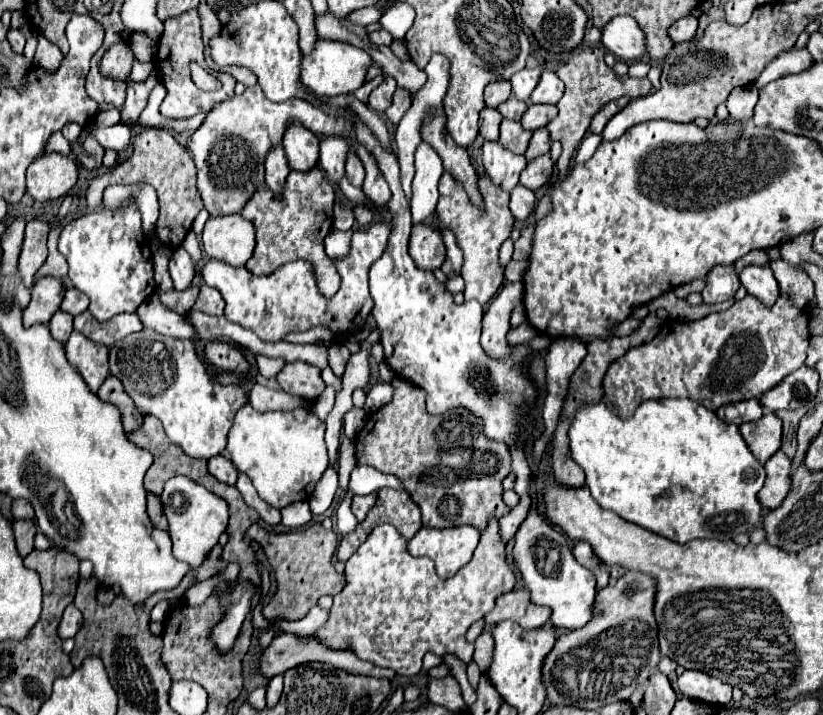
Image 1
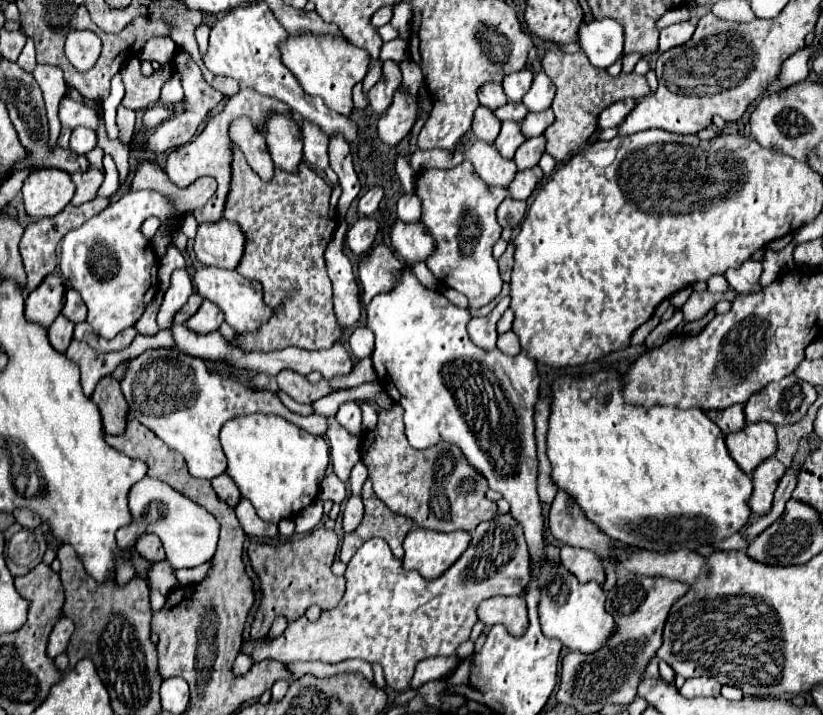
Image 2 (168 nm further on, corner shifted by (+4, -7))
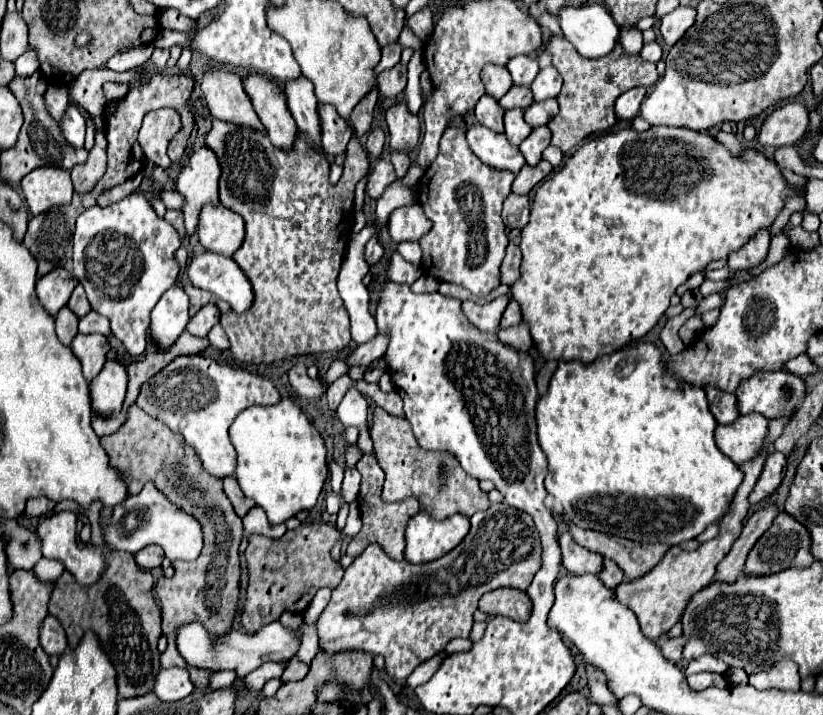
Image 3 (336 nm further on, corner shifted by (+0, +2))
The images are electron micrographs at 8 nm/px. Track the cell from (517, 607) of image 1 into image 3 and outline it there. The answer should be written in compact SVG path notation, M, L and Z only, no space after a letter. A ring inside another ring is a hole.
M497 588L479 600L479 610L489 616L507 616L515 622L525 622L531 614L531 600L515 588Z

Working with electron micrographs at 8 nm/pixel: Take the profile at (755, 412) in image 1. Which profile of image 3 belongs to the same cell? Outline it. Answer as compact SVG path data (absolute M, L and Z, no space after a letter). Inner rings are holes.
M705 386L705 392L707 392L711 414L715 416L715 420L719 424L731 424L737 420L739 412L737 412L737 396L735 394L721 392L715 386Z

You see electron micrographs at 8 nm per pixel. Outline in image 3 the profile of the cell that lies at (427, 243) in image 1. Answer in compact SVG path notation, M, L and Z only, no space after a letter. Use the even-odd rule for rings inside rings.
M419 204L413 206L403 206L391 212L387 220L389 234L395 242L405 242L405 240L419 240L425 236L431 228L431 220L425 216L423 208Z

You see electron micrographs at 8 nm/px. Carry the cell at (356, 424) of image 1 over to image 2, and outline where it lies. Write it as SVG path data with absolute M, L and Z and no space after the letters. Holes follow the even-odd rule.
M147 349L133 359L125 359L119 371L123 371L119 383L131 409L129 415L159 435L159 439L163 439L173 451L181 453L189 473L199 479L213 479L225 473L227 459L219 443L219 431L233 417L249 413L273 413L315 435L325 435L329 429L327 417L317 413L293 413L279 401L275 393L255 391L237 381L213 375L207 371L203 359L179 353L175 349Z

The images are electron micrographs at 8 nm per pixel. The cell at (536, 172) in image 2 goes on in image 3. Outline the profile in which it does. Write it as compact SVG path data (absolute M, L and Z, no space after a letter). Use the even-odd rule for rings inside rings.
M541 160L535 168L525 166L525 168L517 174L517 178L515 178L515 182L513 182L513 192L515 192L515 194L529 194L531 188L533 188L535 184L539 184L543 178L547 178L551 170L553 170L553 166L551 166L547 160Z

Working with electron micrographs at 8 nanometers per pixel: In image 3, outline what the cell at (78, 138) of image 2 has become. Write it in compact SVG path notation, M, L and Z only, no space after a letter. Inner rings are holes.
M71 104L71 108L67 108L67 116L63 116L63 120L59 122L59 128L61 128L65 140L73 148L83 148L85 118L83 118L83 114L79 112L79 108L75 104Z

